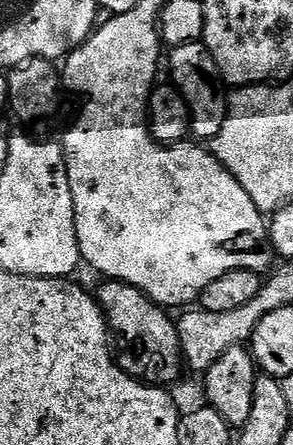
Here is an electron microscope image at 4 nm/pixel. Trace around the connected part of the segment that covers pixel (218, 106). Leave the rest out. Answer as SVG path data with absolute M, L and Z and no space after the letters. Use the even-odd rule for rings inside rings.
M198 41L172 48L168 52L167 63L168 59L170 75L168 78L183 95L183 101L187 101L189 130L192 138L197 141L211 141L219 137L219 129L223 129L223 121L227 121L229 95L227 85L221 80L219 65L215 65L215 57L211 57L204 42Z

